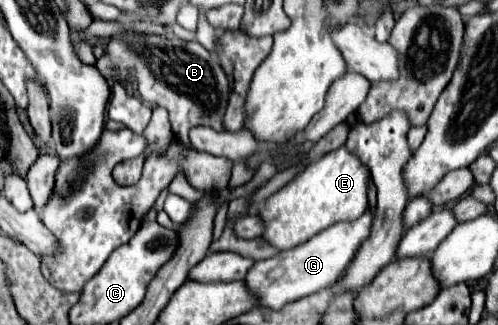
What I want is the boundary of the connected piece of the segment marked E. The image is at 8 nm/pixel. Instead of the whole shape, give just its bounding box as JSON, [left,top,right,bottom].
[258,146,368,250]

